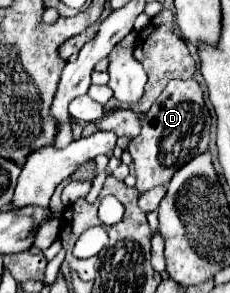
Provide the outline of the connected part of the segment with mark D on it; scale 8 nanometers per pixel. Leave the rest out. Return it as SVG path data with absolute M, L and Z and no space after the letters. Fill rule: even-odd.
M189 78L189 80L171 80L165 86L165 90L161 92L161 96L155 100L155 104L151 106L151 110L145 114L141 134L129 142L129 154L133 156L135 178L137 178L135 190L139 194L143 194L143 192L147 192L147 190L151 190L155 186L169 184L171 176L183 164L187 164L189 160L193 160L195 156L203 154L209 148L209 118L211 118L211 114L209 114L209 110L205 106L203 90L201 90L201 86L197 84L195 78Z

